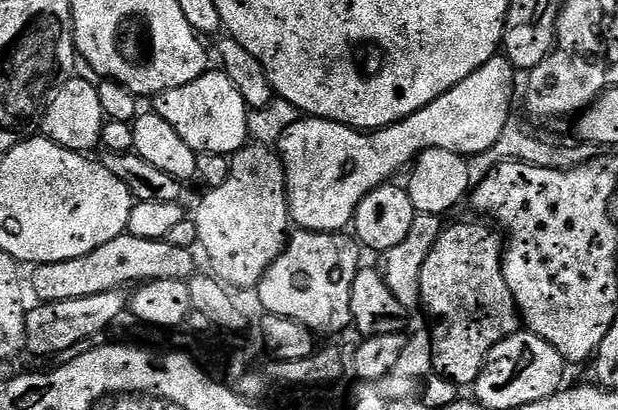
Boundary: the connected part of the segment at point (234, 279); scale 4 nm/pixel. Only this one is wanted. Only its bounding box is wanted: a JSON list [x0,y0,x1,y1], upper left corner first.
[194,144,290,287]

